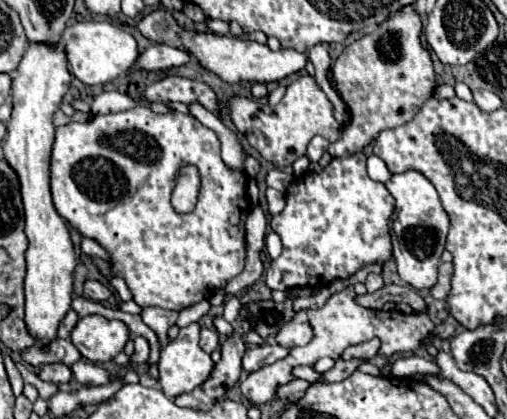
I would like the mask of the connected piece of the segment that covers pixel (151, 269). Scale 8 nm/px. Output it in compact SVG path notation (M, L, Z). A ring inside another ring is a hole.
M137 106L137 108L125 110L125 112L117 112L117 114L97 114L97 116L91 116L87 122L71 122L67 126L61 126L55 132L55 144L53 144L53 152L51 152L51 194L53 194L55 210L81 236L93 238L95 242L99 242L107 250L107 254L111 256L111 274L113 276L121 276L127 282L127 286L129 286L129 290L133 294L133 300L141 308L157 306L157 308L167 308L167 310L181 312L181 310L185 310L185 308L189 308L189 306L193 306L193 304L197 304L201 300L209 300L231 278L235 278L237 274L243 272L243 266L245 266L245 218L251 212L251 204L249 204L249 198L247 198L247 180L249 178L247 178L247 174L243 170L229 168L221 160L221 140L213 130L205 128L199 120L195 120L189 114L181 114L181 112L155 114L147 106ZM187 164L197 166L199 178L201 178L201 188L199 188L199 196L197 196L195 208L191 212L187 212L187 214L181 214L181 212L177 212L173 208L171 194L173 194L173 188L175 188L175 180L177 180L179 168L187 166ZM137 172L149 172L149 174L147 174L145 182L133 192L131 178L137 180Z

